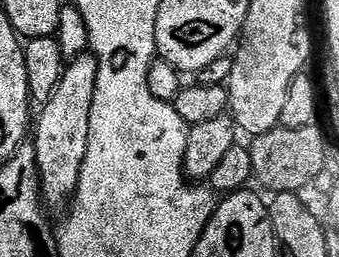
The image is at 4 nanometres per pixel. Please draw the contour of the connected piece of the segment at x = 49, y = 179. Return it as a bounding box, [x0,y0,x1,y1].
[31,54,98,209]

